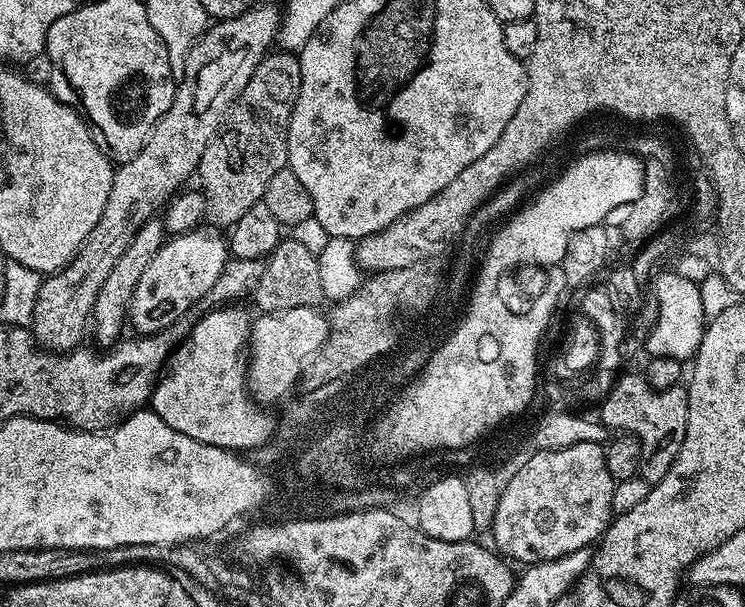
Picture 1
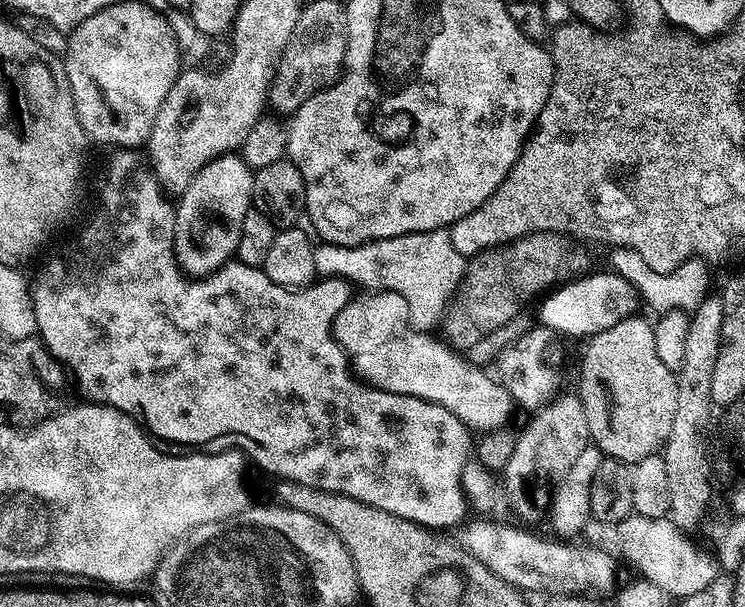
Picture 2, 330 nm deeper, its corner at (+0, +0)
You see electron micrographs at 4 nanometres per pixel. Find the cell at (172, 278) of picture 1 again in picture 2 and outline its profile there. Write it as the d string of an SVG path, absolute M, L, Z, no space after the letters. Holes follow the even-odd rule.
M242 155L219 156L202 166L202 170L194 174L194 182L190 182L190 186L179 193L175 205L174 250L176 261L187 275L193 278L206 277L235 257L238 237L242 234L242 221L254 208L253 173Z

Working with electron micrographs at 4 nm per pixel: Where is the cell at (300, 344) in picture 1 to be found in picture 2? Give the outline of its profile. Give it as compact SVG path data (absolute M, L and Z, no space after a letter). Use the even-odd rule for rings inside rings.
M376 290L362 295L349 300L332 327L357 377L374 388L442 406L480 434L509 423L514 407L512 395L495 375L487 376L479 363L453 349L439 335L419 332L408 323L408 303L402 294Z

